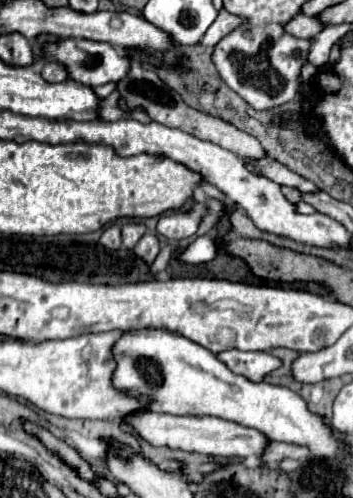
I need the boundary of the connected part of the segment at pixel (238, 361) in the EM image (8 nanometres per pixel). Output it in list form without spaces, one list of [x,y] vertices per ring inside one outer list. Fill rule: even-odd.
[[[229,349],[219,353],[219,359],[225,361],[225,365],[237,373],[245,375],[247,379],[253,381],[263,381],[267,371],[273,371],[275,367],[281,365],[281,361],[265,351],[239,351],[239,349]]]

